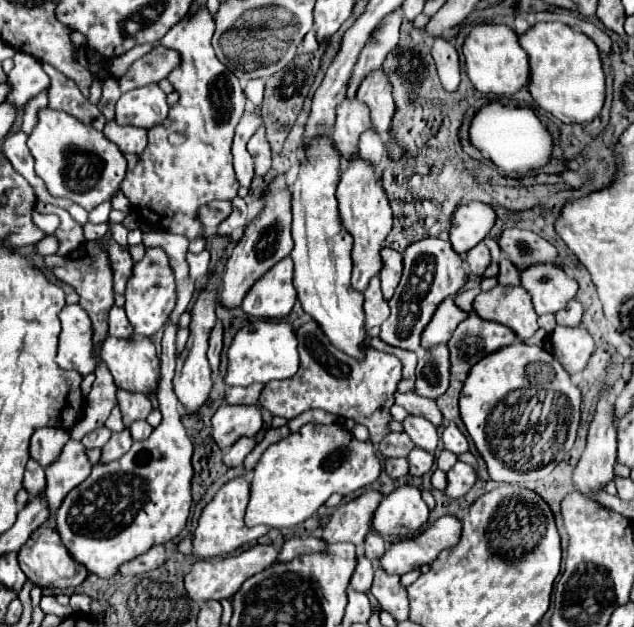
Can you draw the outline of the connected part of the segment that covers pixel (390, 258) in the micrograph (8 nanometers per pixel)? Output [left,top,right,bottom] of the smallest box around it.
[380,248,402,300]

